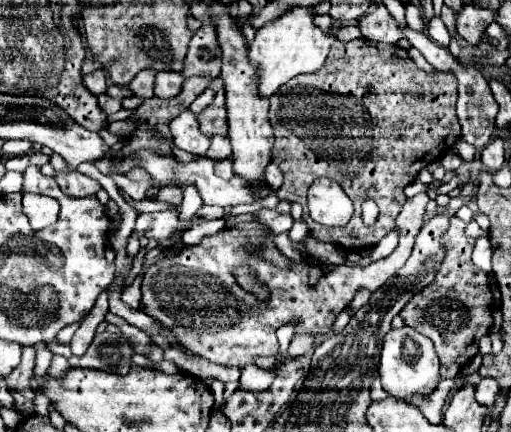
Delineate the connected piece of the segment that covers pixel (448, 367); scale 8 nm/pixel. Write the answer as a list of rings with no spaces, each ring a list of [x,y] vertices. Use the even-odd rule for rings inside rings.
[[[450,217],[450,225],[440,237],[440,243],[442,243],[446,255],[444,255],[444,261],[440,263],[436,279],[428,287],[424,287],[422,291],[414,293],[414,297],[400,311],[400,317],[404,319],[406,325],[418,329],[422,335],[432,339],[432,343],[436,347],[436,353],[440,357],[440,377],[442,379],[452,379],[462,371],[462,367],[478,353],[478,341],[480,341],[482,335],[486,335],[486,331],[490,329],[490,323],[492,323],[494,301],[492,301],[492,295],[488,291],[488,279],[486,279],[486,273],[482,269],[478,269],[470,259],[470,253],[472,253],[475,246],[475,239],[464,235],[464,227],[466,227],[466,223],[462,219]],[[454,255],[464,255],[466,259],[462,263],[460,261],[454,263],[452,261]]]

